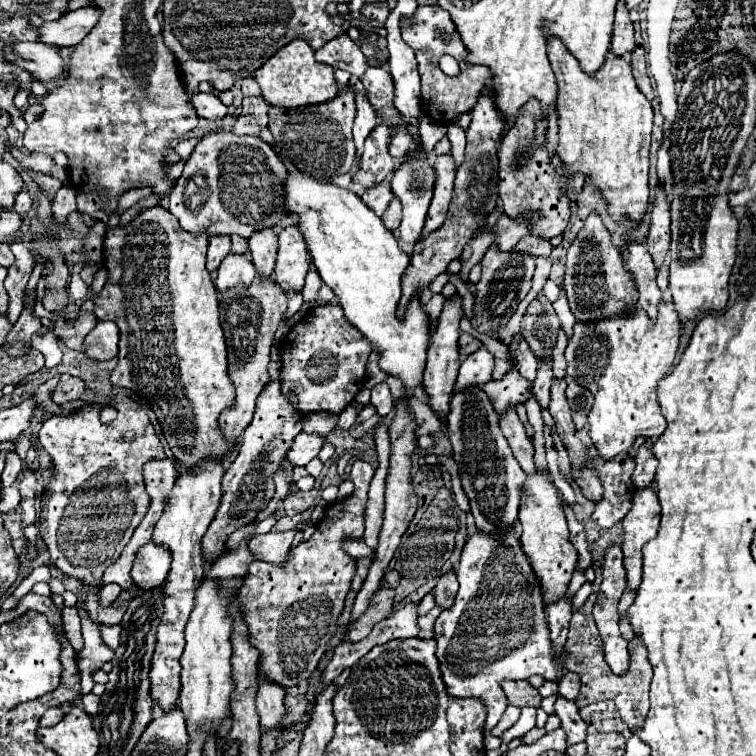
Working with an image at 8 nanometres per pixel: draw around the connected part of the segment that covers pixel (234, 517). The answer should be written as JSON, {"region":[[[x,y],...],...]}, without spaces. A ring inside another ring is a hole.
{"region":[[[272,379],[266,385],[266,389],[262,389],[262,393],[258,395],[254,419],[240,439],[236,459],[232,461],[230,469],[224,473],[222,501],[220,501],[218,513],[202,539],[206,563],[214,561],[222,553],[224,543],[230,533],[234,533],[238,527],[254,521],[258,511],[264,507],[266,501],[262,497],[262,489],[266,485],[266,479],[274,477],[274,473],[280,469],[282,461],[286,459],[286,453],[288,453],[294,437],[302,431],[302,413],[298,413],[298,409],[294,409],[292,399],[294,399],[294,393],[282,393],[280,379]]]}

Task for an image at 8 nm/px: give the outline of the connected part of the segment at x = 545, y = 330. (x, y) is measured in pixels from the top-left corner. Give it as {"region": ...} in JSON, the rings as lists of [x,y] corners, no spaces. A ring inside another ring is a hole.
{"region":[[[538,293],[538,297],[528,305],[520,323],[520,331],[536,357],[552,355],[558,327],[560,319],[552,303],[544,297],[544,293]]]}

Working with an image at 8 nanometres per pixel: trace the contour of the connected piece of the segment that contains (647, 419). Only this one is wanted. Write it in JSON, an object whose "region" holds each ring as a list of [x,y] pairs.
{"region":[[[660,301],[656,319],[646,317],[646,311],[642,307],[632,307],[628,313],[606,317],[606,321],[574,323],[574,333],[568,339],[568,347],[566,347],[566,361],[568,361],[566,373],[594,395],[594,405],[588,415],[588,427],[590,427],[590,439],[598,447],[602,459],[612,459],[618,453],[628,451],[638,435],[658,437],[664,433],[666,419],[660,413],[656,389],[658,389],[658,381],[670,371],[674,363],[680,331],[682,331],[682,323],[678,319],[672,301]]]}

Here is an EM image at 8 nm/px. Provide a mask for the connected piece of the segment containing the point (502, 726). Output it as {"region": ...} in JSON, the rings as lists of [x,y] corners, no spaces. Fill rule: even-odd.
{"region":[[[508,707],[506,711],[504,711],[504,715],[502,715],[502,719],[498,721],[498,725],[492,729],[492,735],[496,735],[496,737],[500,737],[508,727],[512,727],[514,723],[516,723],[516,719],[518,719],[518,715],[520,715],[520,709],[518,707]]]}

